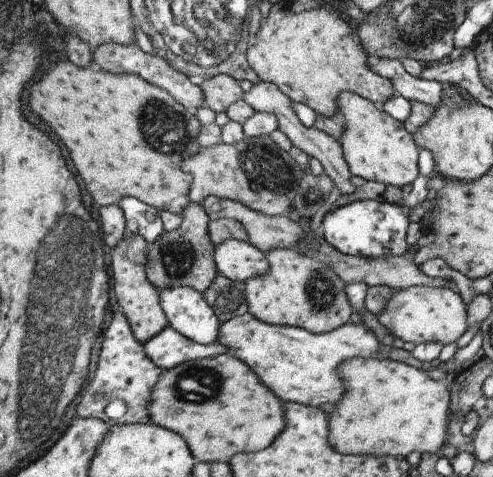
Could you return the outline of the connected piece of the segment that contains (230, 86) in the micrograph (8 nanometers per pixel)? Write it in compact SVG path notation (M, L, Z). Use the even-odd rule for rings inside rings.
M230 74L218 75L199 82L205 90L207 106L214 109L218 114L220 112L227 113L232 104L246 98L247 92L242 88L242 84Z

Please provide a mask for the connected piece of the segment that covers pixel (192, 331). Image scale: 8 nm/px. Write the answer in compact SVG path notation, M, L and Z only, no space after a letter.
M190 286L162 289L162 306L170 324L196 342L211 345L221 338L224 323L205 293Z

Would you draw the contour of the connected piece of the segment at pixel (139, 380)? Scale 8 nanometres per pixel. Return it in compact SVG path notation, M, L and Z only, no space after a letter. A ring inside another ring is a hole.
M117 308L104 334L98 369L94 380L90 382L83 395L82 404L76 415L87 419L102 419L112 427L150 422L150 402L153 401L154 390L158 388L165 370L150 358L145 343L134 334L133 323L121 309ZM114 400L122 400L128 406L128 410L121 418L114 419L108 416L108 406Z

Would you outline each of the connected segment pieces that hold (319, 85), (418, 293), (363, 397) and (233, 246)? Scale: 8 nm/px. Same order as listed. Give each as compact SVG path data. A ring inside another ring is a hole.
M281 1L269 7L268 16L264 22L257 33L256 42L248 50L250 64L264 81L278 84L290 98L310 106L317 115L322 114L326 118L337 120L339 117L337 101L340 100L340 94L344 92L361 95L362 98L380 107L390 96L396 94L388 78L370 70L369 55L354 40L350 26L335 13L335 10L326 6L316 6L298 13Z
M416 285L404 288L404 290L395 290L377 318L392 336L416 345L428 342L451 345L468 328L464 302L458 291L451 287Z
M350 358L337 369L348 388L345 396L336 402L329 414L330 442L342 450L342 454L398 456L406 458L412 452L436 454L447 440L447 423L450 419L450 391L447 381L435 381L428 373L393 359Z
M230 238L217 246L217 263L219 272L236 282L266 276L271 268L269 256L264 250L238 238Z

